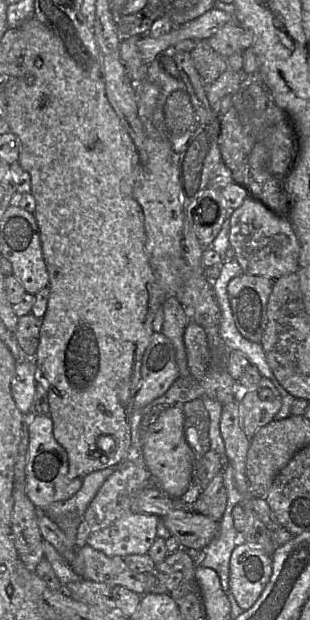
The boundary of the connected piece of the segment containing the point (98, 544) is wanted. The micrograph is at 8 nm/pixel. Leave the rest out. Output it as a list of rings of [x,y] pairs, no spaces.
[[[126,459],[114,467],[83,515],[82,522],[87,524],[90,530],[87,545],[107,556],[122,558],[148,553],[157,537],[157,524],[161,518],[154,514],[134,512],[131,501],[138,492],[150,484],[151,479],[140,459]]]

